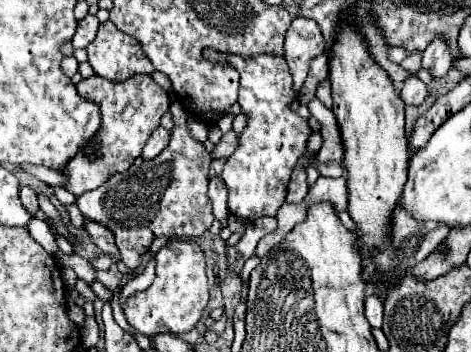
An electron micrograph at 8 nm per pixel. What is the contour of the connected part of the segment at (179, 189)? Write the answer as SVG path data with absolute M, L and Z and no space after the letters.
M174 102L170 112L176 128L172 130L170 144L154 160L146 160L142 166L130 166L128 170L114 174L104 186L90 190L76 200L76 206L86 218L100 222L114 232L120 258L130 270L140 266L140 256L148 252L154 238L164 234L176 238L200 236L214 222L212 202L208 198L208 170L212 156L188 134L188 110L180 102Z

